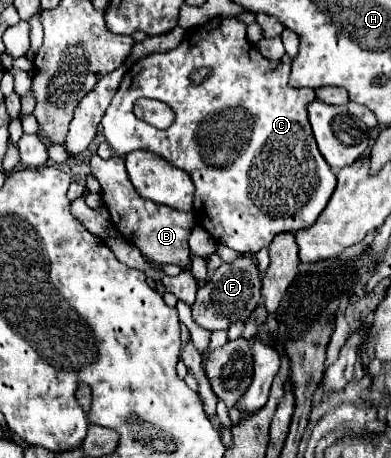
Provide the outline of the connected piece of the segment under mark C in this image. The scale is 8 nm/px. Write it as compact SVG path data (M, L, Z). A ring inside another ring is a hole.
M213 17L205 25L189 29L177 49L151 53L129 67L101 121L103 135L119 157L125 157L135 149L149 149L167 159L173 167L187 171L195 185L193 215L197 225L217 243L227 245L237 253L257 253L259 249L269 247L277 233L295 233L313 225L337 185L335 173L317 149L307 119L307 105L315 99L315 91L291 87L290 70L291 64L273 63L259 55L255 45L247 41L247 25L243 21L237 17ZM201 67L207 67L209 73L201 85L193 85L191 73ZM139 97L167 103L175 111L173 125L163 131L137 119L133 103Z

